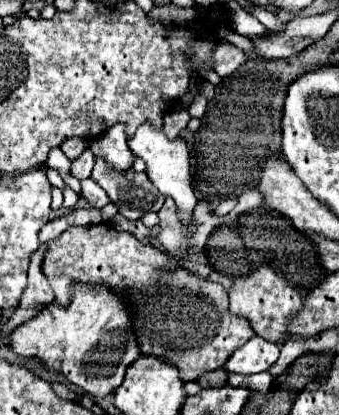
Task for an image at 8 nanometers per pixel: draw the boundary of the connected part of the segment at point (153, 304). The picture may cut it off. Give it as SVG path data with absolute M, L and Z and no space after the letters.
M95 224L95 226L69 226L59 238L47 242L47 250L41 262L43 274L51 280L51 288L55 292L55 302L59 306L67 306L71 300L71 280L87 280L87 282L103 282L111 286L113 292L125 290L125 296L133 298L133 330L137 334L137 344L141 354L155 356L161 360L169 360L179 370L179 378L183 382L197 380L205 372L221 368L231 352L243 346L255 332L249 326L249 320L243 316L235 316L229 312L229 298L221 284L201 278L181 266L171 266L167 254L151 244L139 242L129 232L119 232L111 224Z

